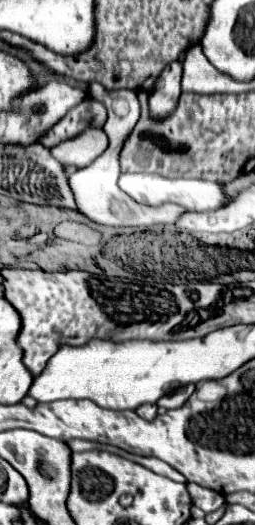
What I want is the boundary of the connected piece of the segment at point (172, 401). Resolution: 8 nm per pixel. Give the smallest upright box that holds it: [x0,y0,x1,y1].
[157,385,195,409]

